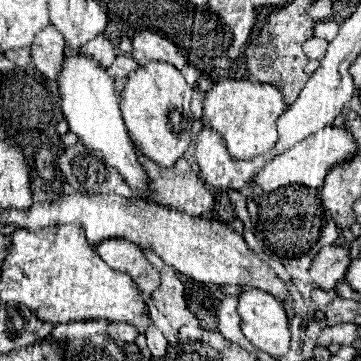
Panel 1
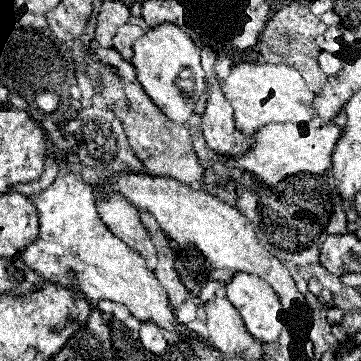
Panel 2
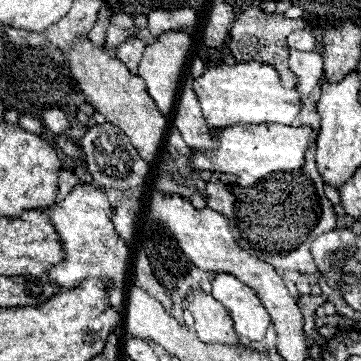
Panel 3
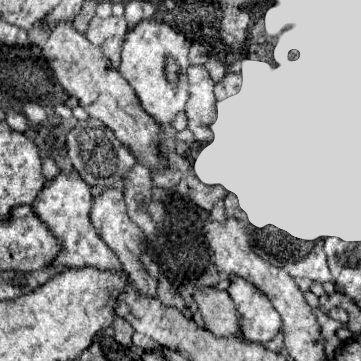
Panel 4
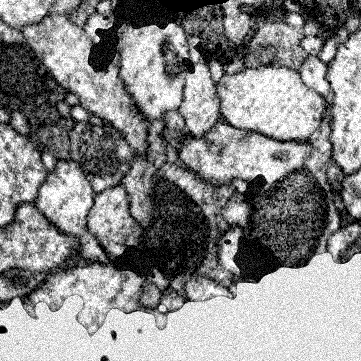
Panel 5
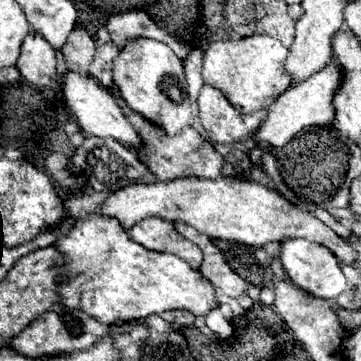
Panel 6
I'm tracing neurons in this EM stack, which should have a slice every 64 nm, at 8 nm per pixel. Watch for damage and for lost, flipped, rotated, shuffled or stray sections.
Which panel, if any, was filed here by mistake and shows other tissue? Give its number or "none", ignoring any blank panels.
none

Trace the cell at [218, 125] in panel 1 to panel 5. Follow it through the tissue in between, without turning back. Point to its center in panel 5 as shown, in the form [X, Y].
[270, 100]

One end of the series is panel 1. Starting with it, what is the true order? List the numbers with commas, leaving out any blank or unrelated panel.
1, 6, 2, 3, 4, 5

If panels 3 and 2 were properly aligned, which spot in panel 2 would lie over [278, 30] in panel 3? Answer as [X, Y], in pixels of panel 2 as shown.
[307, 32]

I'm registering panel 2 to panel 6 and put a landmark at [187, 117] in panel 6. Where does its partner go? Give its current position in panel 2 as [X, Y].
[190, 122]

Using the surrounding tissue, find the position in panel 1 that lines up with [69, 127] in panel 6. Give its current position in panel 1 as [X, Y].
[65, 123]

